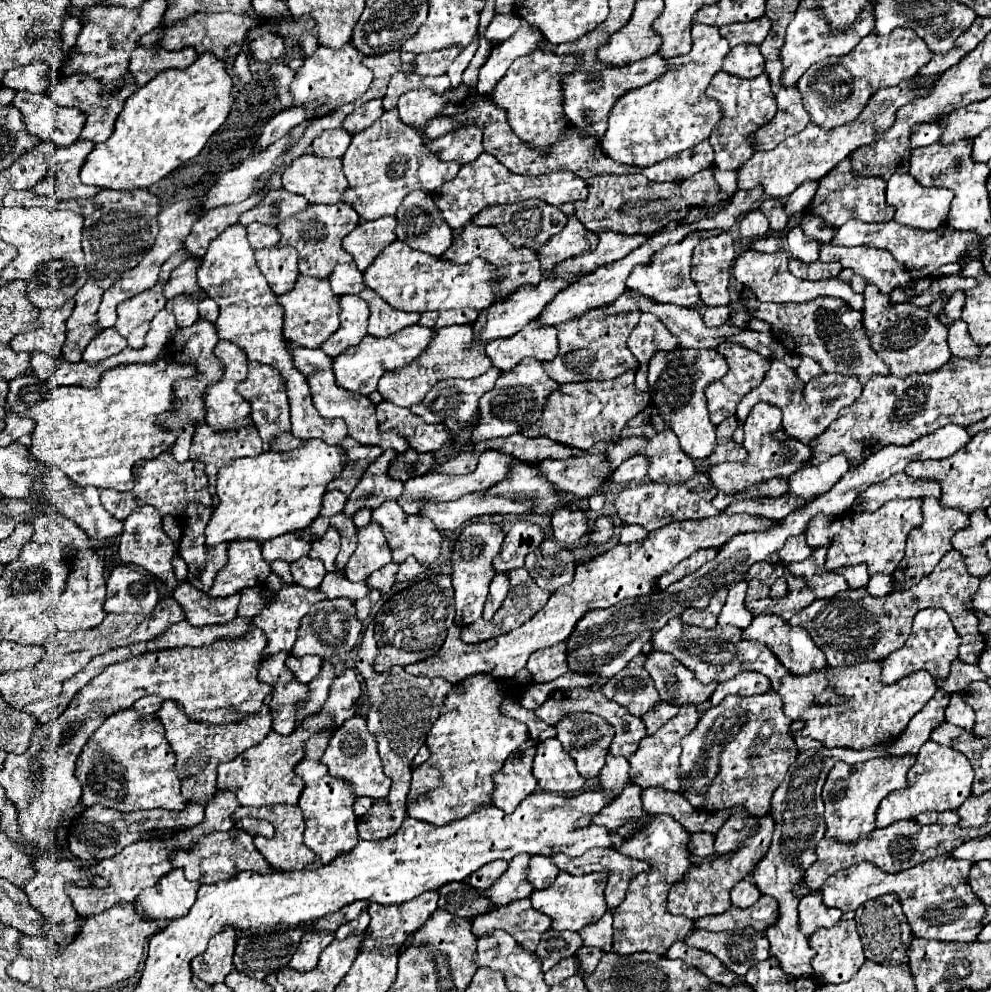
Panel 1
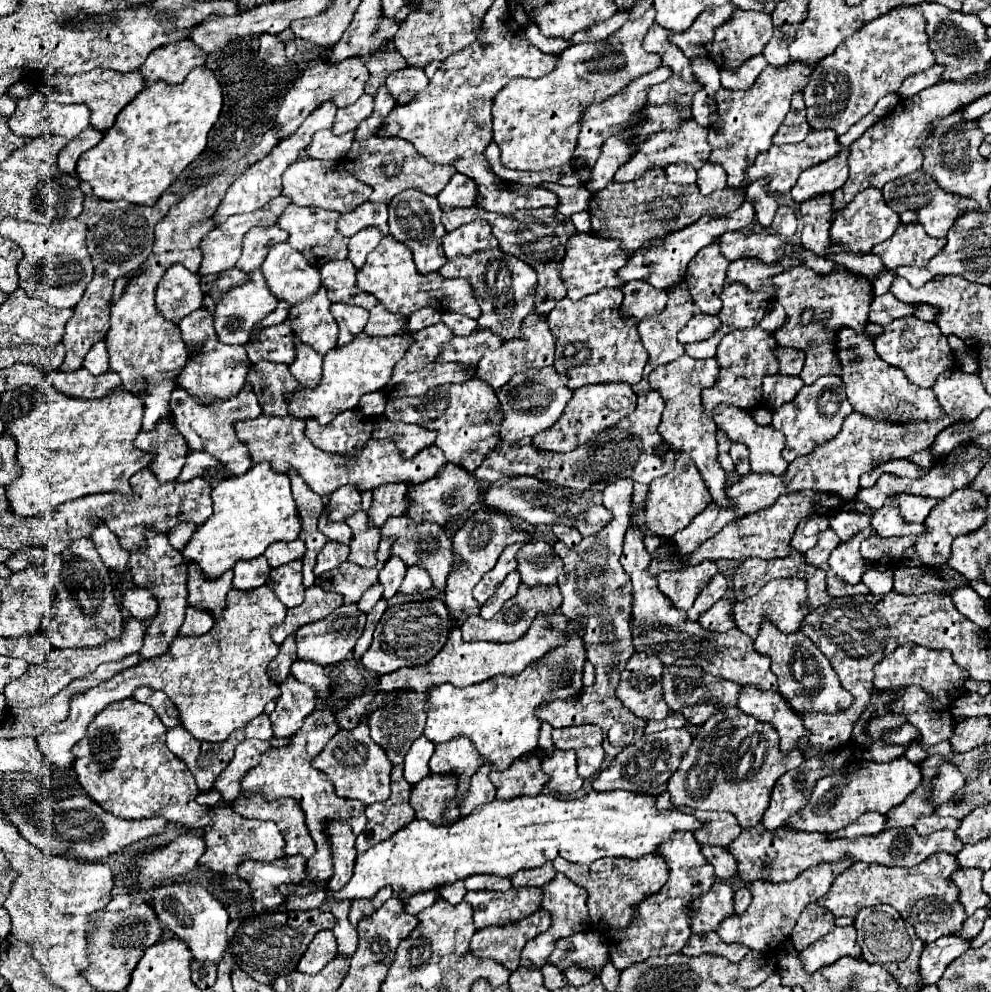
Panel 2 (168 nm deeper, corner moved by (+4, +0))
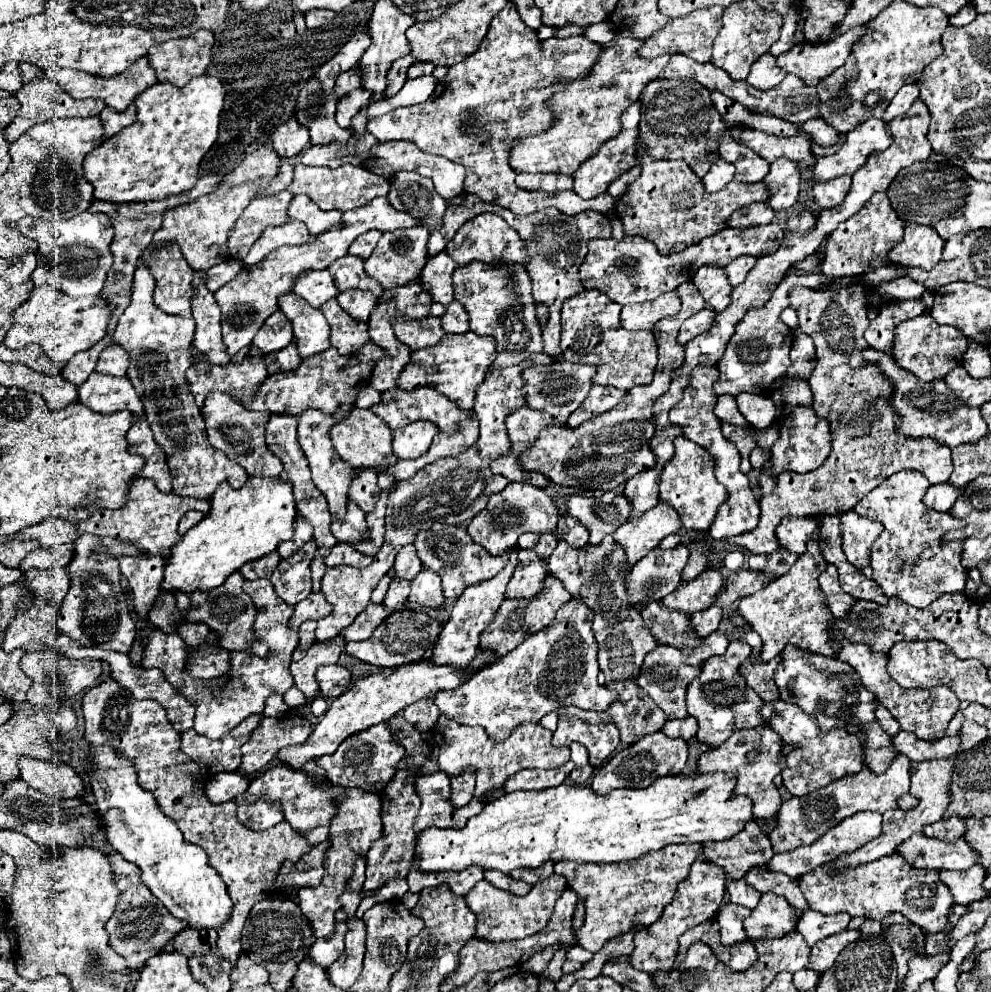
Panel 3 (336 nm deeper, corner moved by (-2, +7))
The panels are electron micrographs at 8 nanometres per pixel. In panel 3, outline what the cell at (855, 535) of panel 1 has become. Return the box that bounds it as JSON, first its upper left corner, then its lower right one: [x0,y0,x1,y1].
[924,483,962,511]

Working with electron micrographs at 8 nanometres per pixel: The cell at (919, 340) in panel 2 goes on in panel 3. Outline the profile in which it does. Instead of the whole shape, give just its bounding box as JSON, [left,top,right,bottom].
[892,313,966,383]

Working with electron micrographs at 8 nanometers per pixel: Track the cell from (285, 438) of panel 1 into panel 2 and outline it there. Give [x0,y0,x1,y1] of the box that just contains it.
[234,416,446,494]

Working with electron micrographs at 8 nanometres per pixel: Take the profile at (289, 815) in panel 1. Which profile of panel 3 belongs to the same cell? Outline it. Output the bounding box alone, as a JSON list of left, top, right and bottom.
[236,765,336,845]

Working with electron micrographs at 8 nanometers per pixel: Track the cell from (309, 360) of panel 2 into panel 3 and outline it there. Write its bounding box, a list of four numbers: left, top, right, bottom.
[278,293,330,359]

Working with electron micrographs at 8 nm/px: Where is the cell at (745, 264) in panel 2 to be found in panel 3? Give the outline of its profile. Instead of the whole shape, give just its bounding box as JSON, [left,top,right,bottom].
[726,257,756,287]

